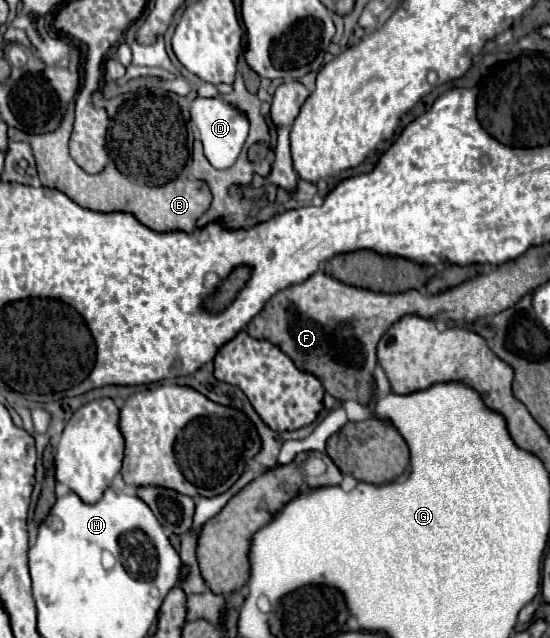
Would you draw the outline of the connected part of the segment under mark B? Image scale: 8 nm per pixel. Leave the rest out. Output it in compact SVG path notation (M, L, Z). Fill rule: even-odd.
M70 104L60 128L50 134L30 136L24 132L16 132L16 140L30 142L34 158L36 158L38 178L44 186L64 192L68 198L72 198L76 204L80 204L82 208L88 208L88 210L130 212L144 226L148 226L150 230L156 230L156 232L180 230L180 232L190 234L196 230L196 220L210 208L210 202L212 202L212 194L210 194L210 188L206 182L190 180L186 176L186 172L182 170L178 174L178 178L174 178L172 182L166 182L160 188L140 186L140 184L134 184L134 180L128 178L126 174L120 174L112 156L110 156L110 162L102 174L86 174L82 168L78 168L78 164L68 154L68 138L72 132L72 122L74 122L74 104Z

